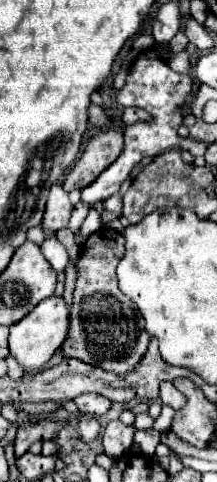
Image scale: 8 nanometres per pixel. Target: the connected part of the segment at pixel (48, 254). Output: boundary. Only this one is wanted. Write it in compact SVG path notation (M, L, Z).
M56 237L46 239L40 249L42 249L46 261L52 265L52 269L54 269L56 273L66 271L66 267L68 267L68 255L66 255L66 249L62 247L62 243L60 243Z

